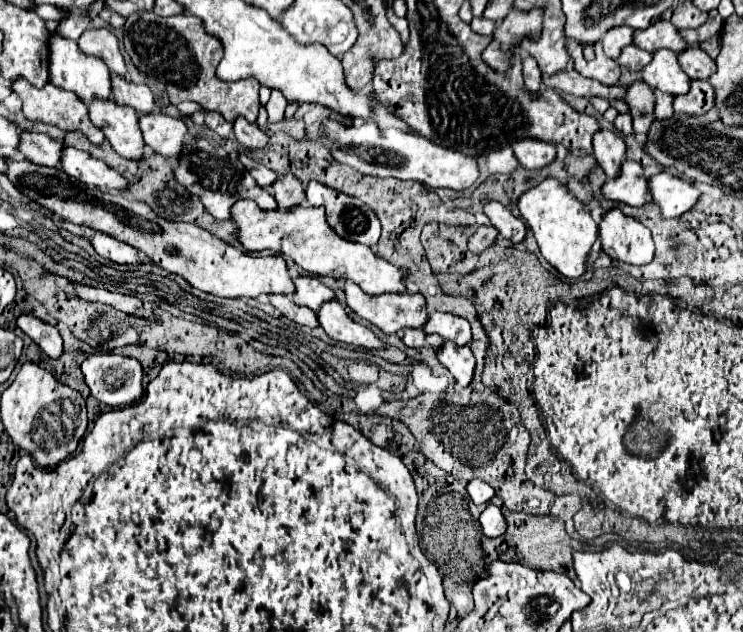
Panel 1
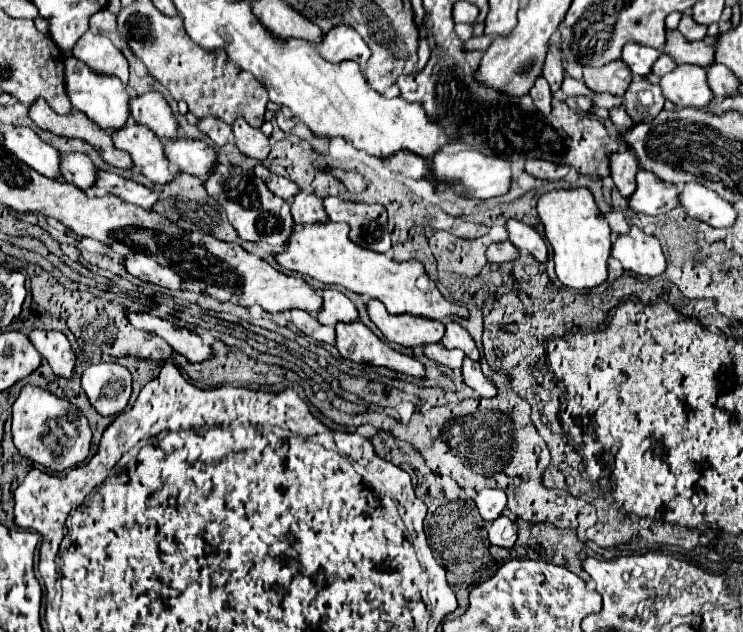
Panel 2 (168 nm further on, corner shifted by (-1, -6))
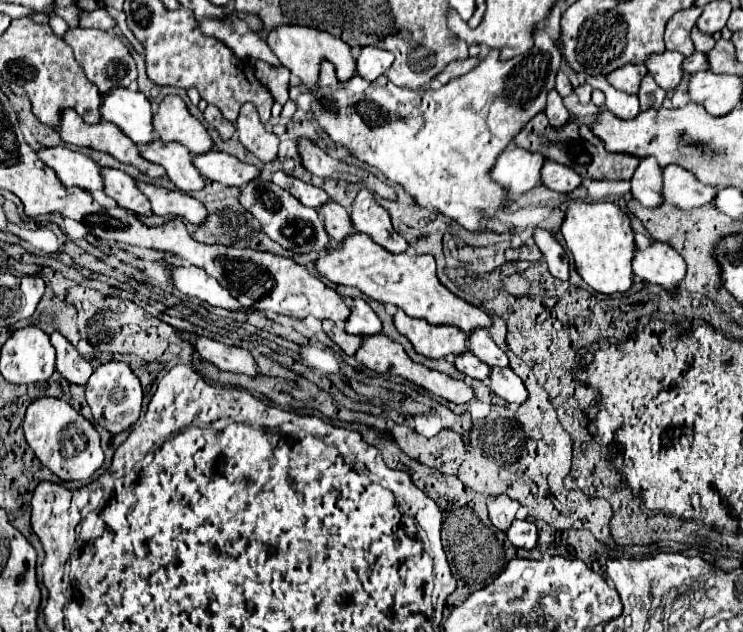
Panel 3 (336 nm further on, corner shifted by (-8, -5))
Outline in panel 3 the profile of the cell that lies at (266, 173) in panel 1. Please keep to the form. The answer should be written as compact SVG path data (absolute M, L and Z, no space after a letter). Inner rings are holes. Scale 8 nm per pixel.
M282 173L282 177L278 179L278 185L282 189L286 189L288 193L292 193L294 197L298 197L306 207L318 209L318 207L322 207L322 205L326 205L330 201L326 191L322 191L322 189L310 185L310 183L304 183L304 181L300 181L300 179L292 177L292 175Z

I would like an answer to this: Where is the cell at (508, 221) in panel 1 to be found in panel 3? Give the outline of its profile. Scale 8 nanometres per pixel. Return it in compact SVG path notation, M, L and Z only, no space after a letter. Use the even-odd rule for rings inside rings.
M536 229L534 241L546 259L550 273L562 281L568 281L570 279L570 259L568 259L566 249L556 241L556 237L546 229Z

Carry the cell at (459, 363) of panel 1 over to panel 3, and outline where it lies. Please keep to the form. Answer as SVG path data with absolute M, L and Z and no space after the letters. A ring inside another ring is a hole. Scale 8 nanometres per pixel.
M492 367L490 375L490 389L502 397L508 403L518 403L522 405L528 399L528 391L522 383L522 379L512 371L512 369L502 369L502 367Z

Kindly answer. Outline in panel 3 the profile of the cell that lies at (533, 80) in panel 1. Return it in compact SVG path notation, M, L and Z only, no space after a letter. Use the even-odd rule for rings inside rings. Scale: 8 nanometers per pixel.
M552 89L548 95L548 105L546 105L546 117L552 127L564 127L570 121L570 113L562 103L562 97Z

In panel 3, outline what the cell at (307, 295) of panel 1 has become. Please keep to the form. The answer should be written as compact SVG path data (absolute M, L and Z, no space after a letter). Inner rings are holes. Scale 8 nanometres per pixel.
M354 299L352 315L346 321L346 333L362 335L362 337L382 333L380 317L370 309L370 305L364 299Z

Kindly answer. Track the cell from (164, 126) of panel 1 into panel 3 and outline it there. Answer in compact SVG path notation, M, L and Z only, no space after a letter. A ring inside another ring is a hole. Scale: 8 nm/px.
M210 151L210 155L198 155L194 159L194 165L206 179L230 187L244 187L246 183L260 177L260 171L254 165L242 163L236 157L222 151Z

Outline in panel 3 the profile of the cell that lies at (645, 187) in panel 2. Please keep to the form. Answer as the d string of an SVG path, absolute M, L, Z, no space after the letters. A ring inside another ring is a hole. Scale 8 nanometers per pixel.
M670 165L664 167L664 199L680 209L694 209L710 203L718 193L718 187L700 183L690 171Z

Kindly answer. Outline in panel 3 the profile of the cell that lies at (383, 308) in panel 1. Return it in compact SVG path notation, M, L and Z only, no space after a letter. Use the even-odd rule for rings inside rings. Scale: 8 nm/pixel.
M402 309L394 315L396 329L408 337L416 349L416 353L430 359L446 359L450 355L466 353L466 335L456 327L446 325L430 325L422 319L408 317Z

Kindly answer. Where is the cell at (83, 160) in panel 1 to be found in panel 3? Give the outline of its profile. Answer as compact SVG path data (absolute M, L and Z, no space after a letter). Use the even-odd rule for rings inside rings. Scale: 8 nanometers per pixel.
M138 183L138 187L142 187L142 191L148 195L150 203L152 203L152 211L156 215L184 217L194 225L204 225L208 219L206 207L198 199L190 197L188 193L162 189L162 187L154 187L148 183Z

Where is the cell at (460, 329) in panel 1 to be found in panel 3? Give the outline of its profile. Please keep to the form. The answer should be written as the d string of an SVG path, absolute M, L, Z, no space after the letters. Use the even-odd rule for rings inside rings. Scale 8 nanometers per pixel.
M488 329L474 331L474 335L468 337L468 347L474 355L478 355L478 359L482 359L490 367L510 367L506 353L492 341Z

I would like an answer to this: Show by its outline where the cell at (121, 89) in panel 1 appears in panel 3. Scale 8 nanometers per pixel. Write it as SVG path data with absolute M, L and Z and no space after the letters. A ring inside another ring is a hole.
M168 95L154 115L154 135L160 141L178 141L190 149L192 155L202 155L214 149L214 141L206 127L188 113L186 103Z

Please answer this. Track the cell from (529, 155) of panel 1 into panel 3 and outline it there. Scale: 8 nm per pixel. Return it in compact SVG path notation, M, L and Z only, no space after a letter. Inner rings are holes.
M546 161L546 167L542 167L542 183L558 193L570 193L576 187L580 187L582 177L566 167L566 165L558 165L554 161Z

